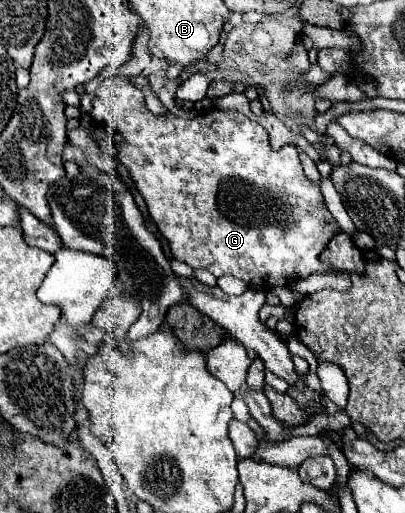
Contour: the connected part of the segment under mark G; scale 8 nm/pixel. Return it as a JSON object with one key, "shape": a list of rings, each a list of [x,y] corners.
{"shape":[[[98,75],[91,81],[84,85],[85,92],[90,96],[94,96],[97,89],[97,97],[105,99],[107,103],[107,115],[105,115],[105,123],[109,125],[109,129],[113,131],[119,131],[123,137],[125,137],[125,143],[117,145],[117,151],[119,151],[119,161],[129,169],[131,173],[131,179],[135,181],[139,193],[143,195],[145,203],[147,203],[147,209],[149,209],[149,215],[151,219],[155,221],[159,233],[169,241],[169,249],[173,253],[175,259],[187,263],[189,267],[193,269],[207,269],[209,273],[213,273],[215,277],[223,277],[223,275],[233,275],[241,281],[245,281],[249,287],[255,287],[255,289],[271,289],[271,287],[289,287],[293,285],[297,279],[301,277],[307,277],[311,273],[333,273],[335,269],[327,263],[321,261],[321,253],[325,251],[327,243],[337,235],[341,233],[341,227],[339,223],[335,221],[335,217],[331,215],[331,211],[327,209],[325,201],[323,201],[323,195],[319,191],[319,187],[309,181],[303,173],[303,167],[301,167],[301,161],[297,157],[297,149],[291,147],[291,145],[283,145],[281,149],[273,149],[271,143],[269,143],[269,135],[267,131],[251,121],[249,117],[245,117],[243,113],[239,111],[223,111],[223,109],[213,109],[205,115],[199,115],[195,119],[183,119],[183,117],[177,117],[173,113],[167,113],[167,115],[153,115],[147,107],[145,107],[145,97],[141,93],[141,89],[137,89],[129,77],[120,77],[125,75],[117,75],[114,77],[104,77]]]}

